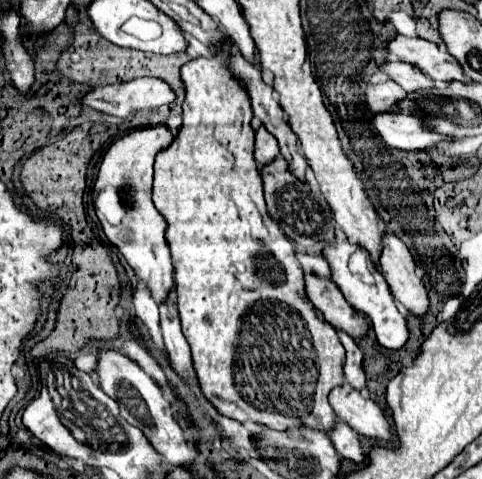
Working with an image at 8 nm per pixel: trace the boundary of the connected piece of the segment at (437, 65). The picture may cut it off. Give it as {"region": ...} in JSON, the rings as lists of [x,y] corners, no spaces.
{"region":[[[396,34],[392,40],[386,42],[386,52],[400,58],[402,62],[416,66],[418,70],[422,70],[426,76],[430,76],[436,82],[466,80],[460,64],[434,42]]]}

